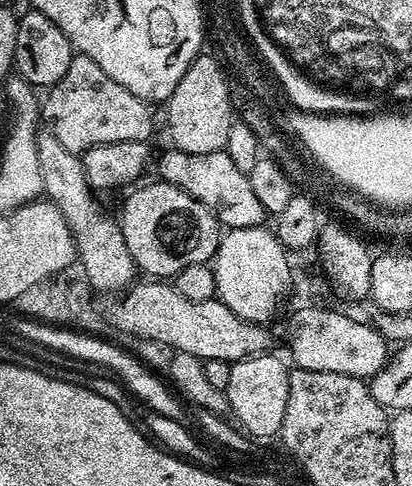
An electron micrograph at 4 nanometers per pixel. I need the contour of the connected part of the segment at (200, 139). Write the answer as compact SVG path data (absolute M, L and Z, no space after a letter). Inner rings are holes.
M199 55L190 64L188 71L179 79L168 101L173 148L183 149L185 153L192 155L223 152L227 148L229 135L236 124L236 118L234 118L236 97L232 92L231 78L217 56L216 58L206 56ZM230 89L232 94L230 94Z

